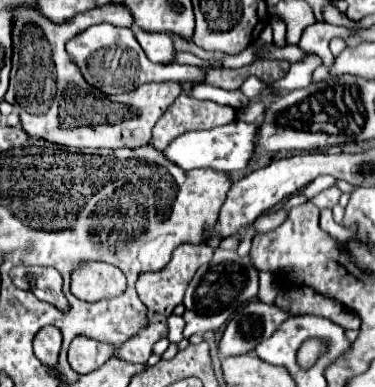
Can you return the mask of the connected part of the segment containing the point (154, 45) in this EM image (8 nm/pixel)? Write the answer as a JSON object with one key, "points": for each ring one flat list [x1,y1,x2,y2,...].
{"points":[[144,29,136,31,136,41,140,43,140,47,144,49,146,57,150,61,168,61,174,59,174,45,168,33,146,33]]}

